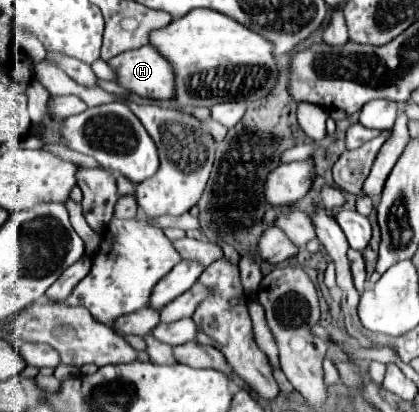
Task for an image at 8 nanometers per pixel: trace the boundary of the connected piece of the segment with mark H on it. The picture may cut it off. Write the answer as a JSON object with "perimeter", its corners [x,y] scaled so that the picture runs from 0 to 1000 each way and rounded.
{"perimeter":[[[365,112],[308,121],[255,155],[274,175],[274,199],[303,223],[360,243],[413,238],[413,170]]]}

